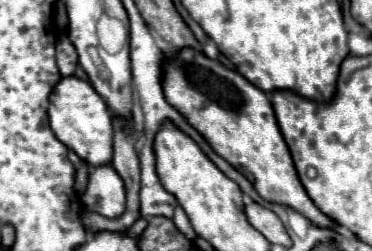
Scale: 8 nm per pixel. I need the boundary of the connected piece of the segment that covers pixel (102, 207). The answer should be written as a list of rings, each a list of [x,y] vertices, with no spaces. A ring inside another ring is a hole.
[[[112,164],[92,168],[88,174],[88,188],[82,196],[86,210],[116,218],[126,210],[126,188]]]

